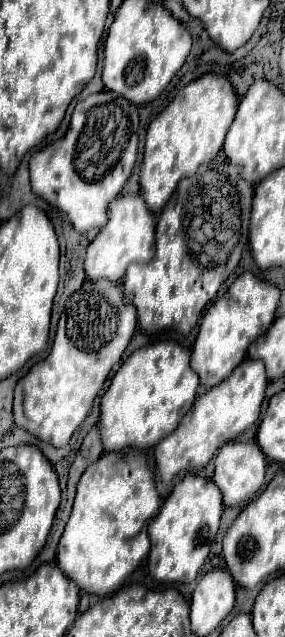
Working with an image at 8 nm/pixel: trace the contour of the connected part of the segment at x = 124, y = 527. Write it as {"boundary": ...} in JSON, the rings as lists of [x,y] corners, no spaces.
{"boundary":[[[129,449],[129,451],[125,451],[123,455],[121,455],[121,453],[105,453],[105,455],[101,455],[99,461],[91,463],[91,465],[85,469],[85,473],[81,475],[81,479],[79,479],[79,483],[77,483],[77,495],[75,495],[73,511],[71,511],[71,517],[69,517],[69,521],[67,521],[67,525],[65,525],[65,531],[63,531],[63,535],[61,535],[59,549],[57,549],[57,565],[59,565],[59,569],[61,569],[69,579],[73,579],[73,581],[75,581],[83,591],[87,591],[87,593],[93,593],[93,595],[111,595],[111,593],[115,593],[117,589],[120,589],[124,585],[125,580],[133,571],[137,569],[137,565],[147,557],[147,553],[149,553],[149,535],[147,535],[145,531],[147,531],[147,523],[157,515],[159,505],[161,505],[161,497],[159,497],[159,493],[157,493],[157,489],[155,489],[153,473],[151,473],[151,469],[149,469],[149,465],[147,465],[147,459],[145,459],[145,455],[143,455],[141,451]]]}

